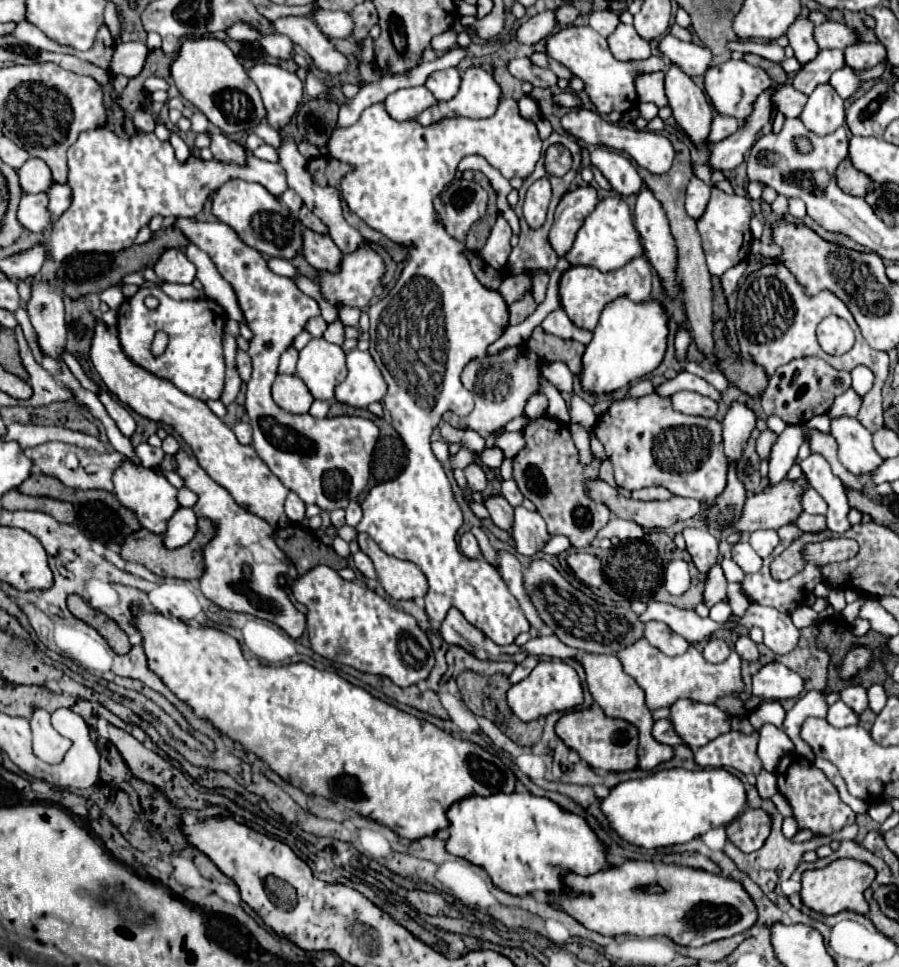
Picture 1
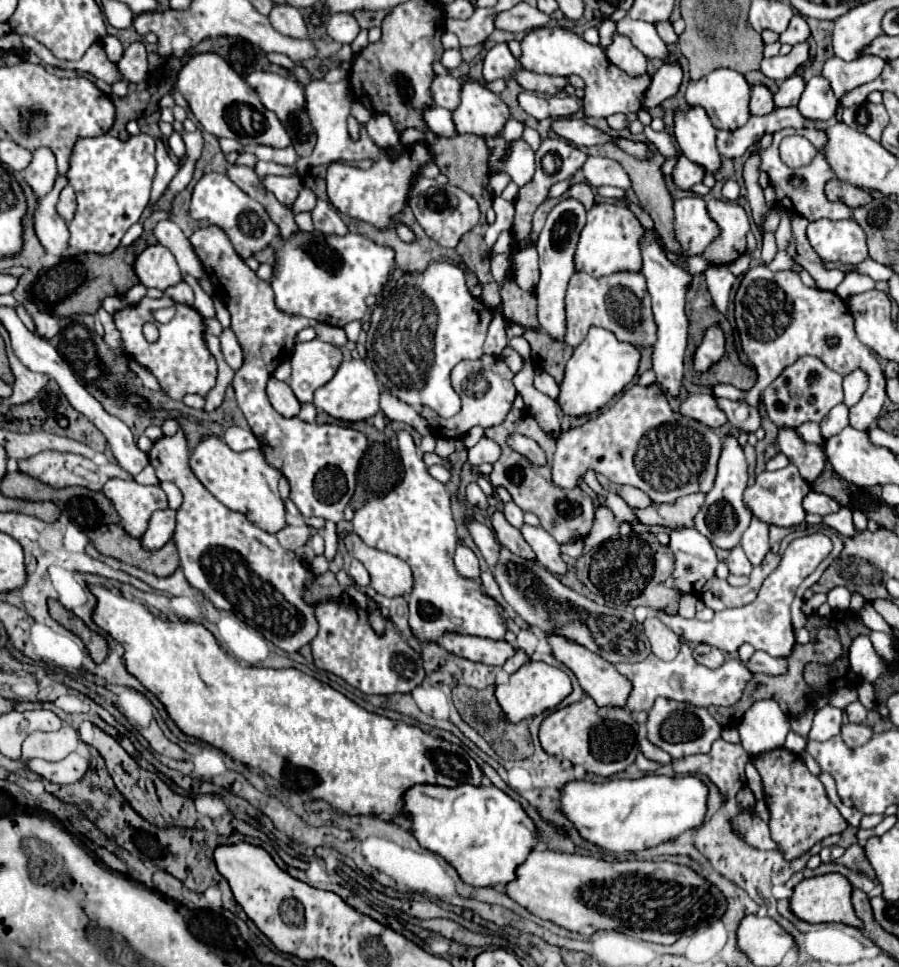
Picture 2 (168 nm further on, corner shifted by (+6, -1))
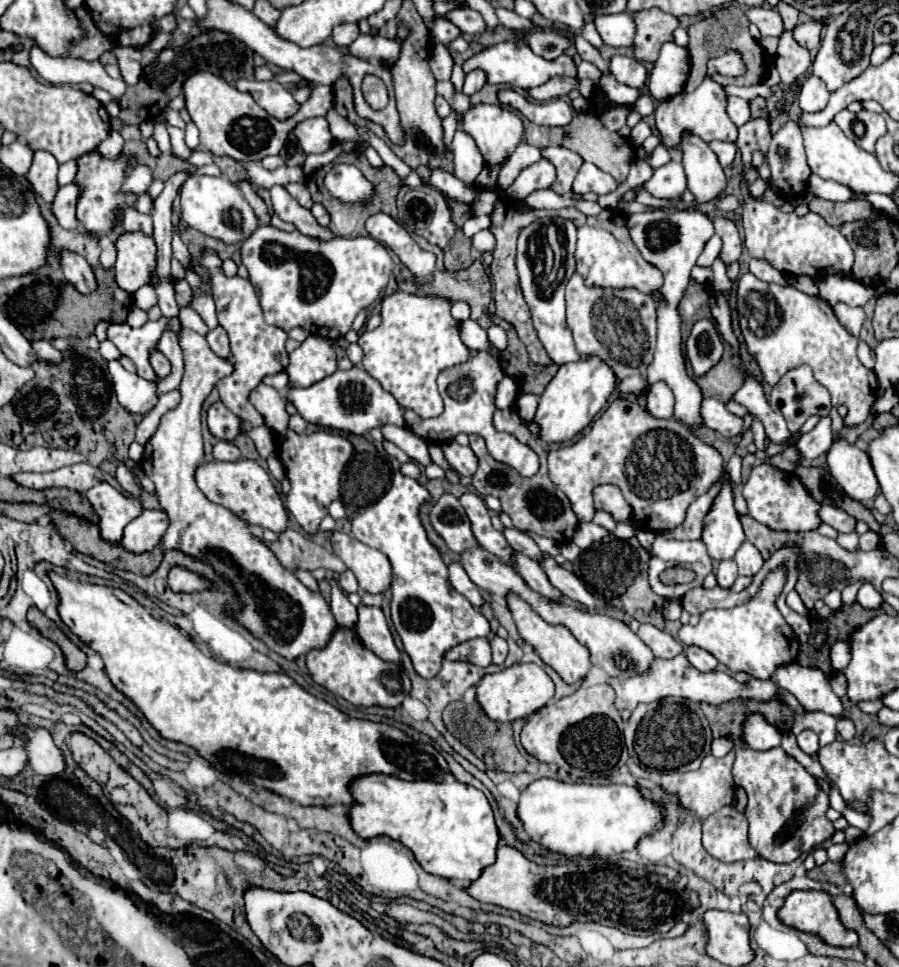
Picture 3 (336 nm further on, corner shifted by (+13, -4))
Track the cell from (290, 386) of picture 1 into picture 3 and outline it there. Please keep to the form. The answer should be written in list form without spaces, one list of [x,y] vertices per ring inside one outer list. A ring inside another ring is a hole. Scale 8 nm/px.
[[[260,384],[250,394],[250,400],[256,406],[256,410],[264,416],[266,426],[276,434],[284,434],[284,430],[288,428],[290,416],[286,412],[286,400],[278,394],[278,390],[274,390],[272,386]]]

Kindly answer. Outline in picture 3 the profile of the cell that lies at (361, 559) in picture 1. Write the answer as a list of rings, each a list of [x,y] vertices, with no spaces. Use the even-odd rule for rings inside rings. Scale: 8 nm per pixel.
[[[346,570],[346,572],[342,572],[342,574],[340,574],[338,584],[340,584],[340,588],[342,588],[344,592],[358,592],[358,582],[356,582],[356,576],[354,576],[350,570]]]

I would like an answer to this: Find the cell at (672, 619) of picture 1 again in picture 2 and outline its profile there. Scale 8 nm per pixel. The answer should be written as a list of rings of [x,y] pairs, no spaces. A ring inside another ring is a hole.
[[[813,533],[813,535],[793,539],[785,549],[777,569],[763,581],[757,593],[757,599],[743,607],[717,611],[709,623],[703,623],[699,619],[683,619],[681,615],[671,617],[661,611],[651,611],[651,615],[659,617],[667,627],[671,627],[687,643],[695,643],[695,645],[707,643],[725,653],[735,653],[743,643],[749,643],[757,651],[765,651],[771,657],[789,657],[795,645],[795,633],[793,633],[791,613],[789,613],[789,605],[795,597],[795,589],[803,583],[807,575],[811,575],[817,569],[817,565],[829,555],[829,551],[831,551],[831,541],[823,533]]]

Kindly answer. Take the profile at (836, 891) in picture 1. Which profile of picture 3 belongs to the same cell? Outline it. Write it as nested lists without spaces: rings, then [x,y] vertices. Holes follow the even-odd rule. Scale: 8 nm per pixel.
[[[794,890],[786,896],[784,906],[778,910],[778,918],[796,930],[818,934],[824,938],[824,942],[832,946],[854,946],[858,944],[858,934],[854,930],[848,930],[838,916],[838,910],[832,902],[832,896],[824,890]]]

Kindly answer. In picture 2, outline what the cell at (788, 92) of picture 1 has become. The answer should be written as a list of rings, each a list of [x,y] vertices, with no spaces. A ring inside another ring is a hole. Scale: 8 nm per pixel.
[[[751,87],[751,101],[749,101],[751,115],[767,115],[773,111],[773,95],[767,87]]]

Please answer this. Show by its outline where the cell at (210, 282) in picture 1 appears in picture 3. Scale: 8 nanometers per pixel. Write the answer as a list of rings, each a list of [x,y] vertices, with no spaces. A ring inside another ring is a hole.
[[[128,208],[122,216],[120,216],[120,226],[128,232],[142,232],[146,236],[154,234],[154,226],[152,226],[152,218],[148,214],[140,214],[136,208]]]

